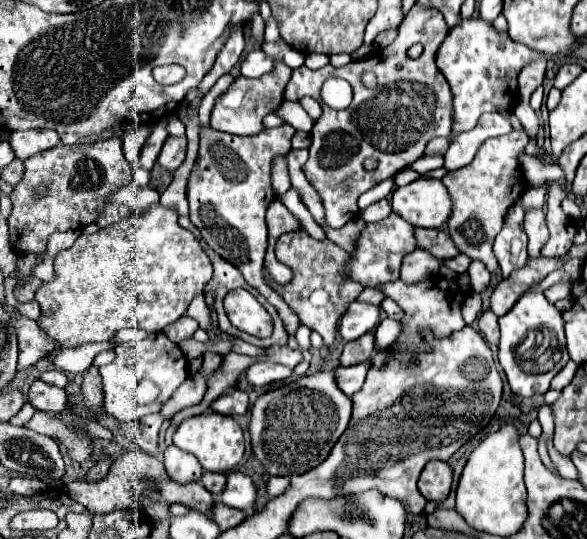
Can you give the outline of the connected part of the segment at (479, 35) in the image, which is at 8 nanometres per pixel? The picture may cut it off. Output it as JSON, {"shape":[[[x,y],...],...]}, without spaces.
{"shape":[[[476,16],[461,18],[460,24],[450,31],[436,52],[436,66],[448,80],[454,94],[452,136],[472,130],[484,112],[492,112],[496,108],[512,110],[514,94],[508,90],[508,86],[516,84],[518,72],[524,64],[540,56],[540,52],[534,52],[524,44],[498,34],[494,28],[488,28],[488,24]]]}

